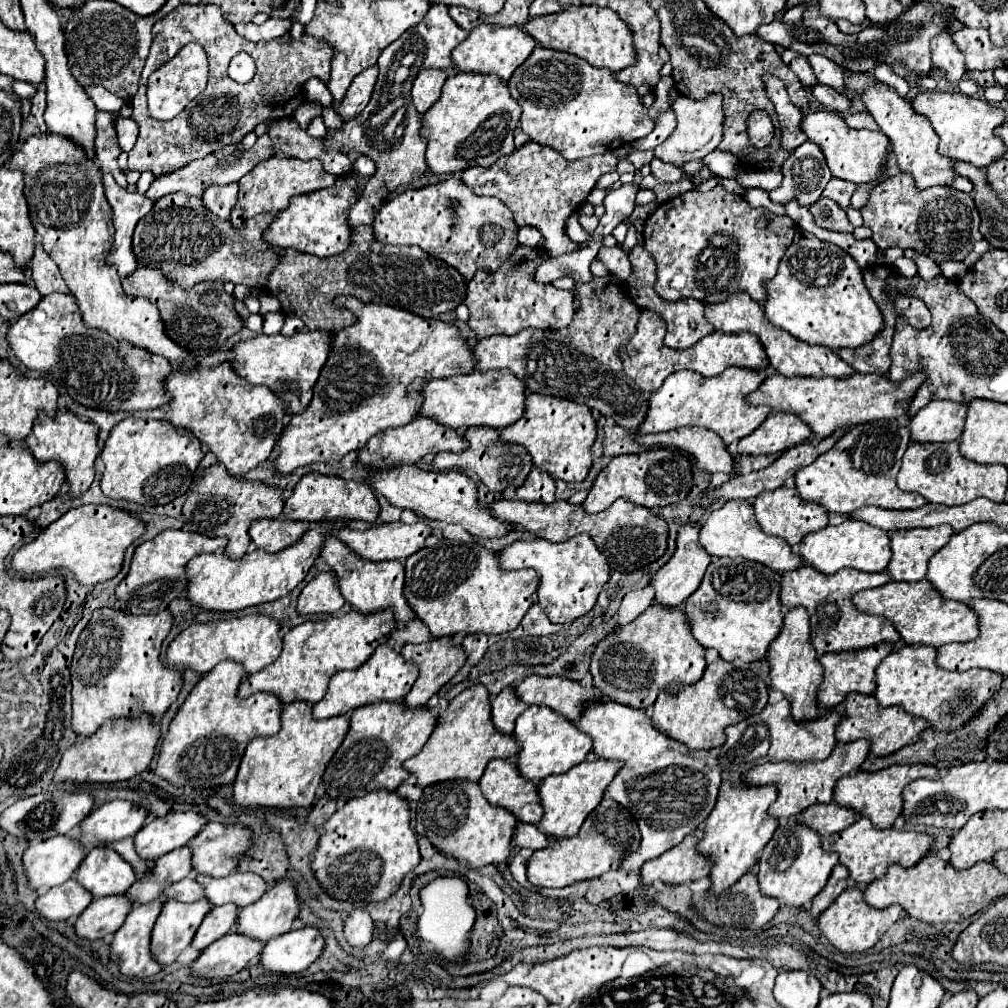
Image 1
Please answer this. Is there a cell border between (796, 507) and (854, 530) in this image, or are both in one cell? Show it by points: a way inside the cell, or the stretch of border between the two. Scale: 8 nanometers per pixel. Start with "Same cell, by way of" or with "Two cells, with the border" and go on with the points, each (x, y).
Two cells, with the border (799, 544), (803, 540), (803, 537), (805, 537), (805, 535), (824, 529), (825, 527), (827, 527), (828, 524)

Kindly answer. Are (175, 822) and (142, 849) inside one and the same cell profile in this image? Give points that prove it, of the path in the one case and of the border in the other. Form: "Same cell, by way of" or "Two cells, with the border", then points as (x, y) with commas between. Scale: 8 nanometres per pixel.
Same cell, by way of (145, 851)

